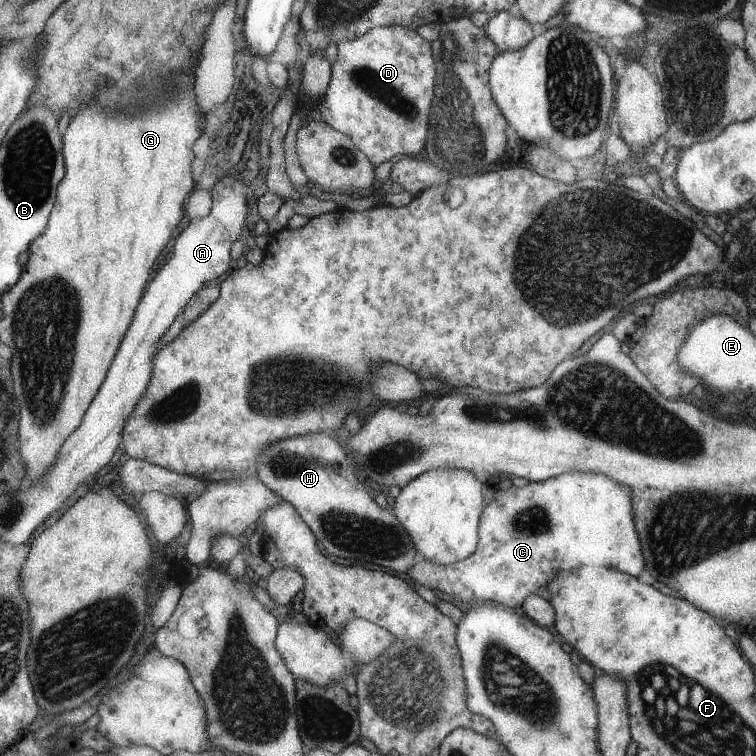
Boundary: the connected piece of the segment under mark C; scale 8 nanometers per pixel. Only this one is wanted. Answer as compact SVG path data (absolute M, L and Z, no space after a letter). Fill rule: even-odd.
M591 472L564 473L545 481L529 481L523 488L494 488L490 491L486 511L482 512L478 548L473 555L443 566L417 559L406 573L430 590L441 591L461 601L488 599L507 607L520 607L528 595L537 595L539 588L544 588L554 576L555 566L558 567L562 562L576 566L613 568L636 578L646 564L643 564L642 546L635 528L631 496L632 489L629 486Z

